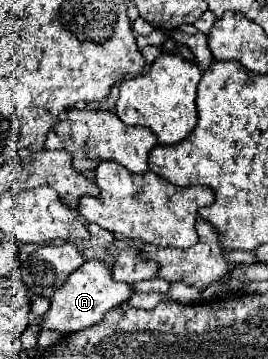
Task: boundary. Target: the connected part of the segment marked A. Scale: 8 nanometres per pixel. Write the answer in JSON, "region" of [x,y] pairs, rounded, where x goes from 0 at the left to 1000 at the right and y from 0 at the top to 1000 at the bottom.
{"region":[[[362,721],[310,733],[265,772],[250,772],[243,794],[205,811],[190,827],[183,866],[153,883],[153,916],[190,916],[213,928],[280,928],[317,911],[340,911],[384,889],[407,861],[429,861],[444,844],[466,844],[496,822],[496,799],[474,788],[422,783],[414,749]]]}

